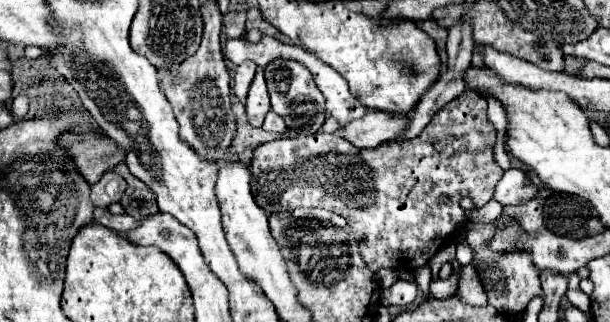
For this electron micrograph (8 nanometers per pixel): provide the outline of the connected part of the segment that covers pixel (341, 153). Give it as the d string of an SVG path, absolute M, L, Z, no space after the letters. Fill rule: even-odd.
M466 90L444 108L440 108L420 136L404 142L388 142L376 146L374 150L356 148L344 138L324 132L318 132L314 136L278 138L266 142L252 154L252 162L248 166L252 172L250 186L258 206L262 206L266 214L306 206L326 208L344 216L356 234L364 262L374 272L378 272L380 268L398 268L402 266L404 258L404 268L418 268L424 266L428 258L448 242L452 232L464 226L466 216L460 208L460 198L472 198L478 208L492 198L494 188L504 174L504 170L494 160L494 144L496 128L486 116L486 100L478 92ZM440 196L448 196L448 204L438 204Z

